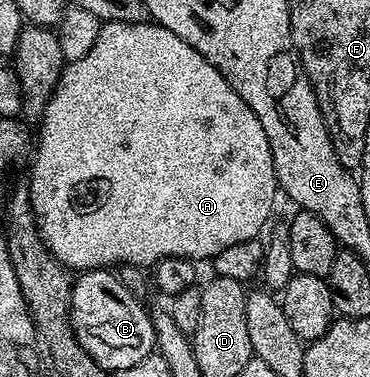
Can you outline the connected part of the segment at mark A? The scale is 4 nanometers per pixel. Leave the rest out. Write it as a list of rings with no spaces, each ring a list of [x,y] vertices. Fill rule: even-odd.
[[[149,20],[140,23],[105,22],[88,55],[84,55],[84,59],[69,62],[63,68],[62,77],[54,94],[48,99],[38,127],[38,154],[34,157],[28,180],[30,206],[42,241],[50,249],[51,255],[71,271],[110,269],[121,265],[153,267],[165,257],[187,257],[195,263],[201,263],[205,257],[206,260],[212,259],[220,255],[224,247],[232,247],[232,243],[255,240],[270,217],[274,196],[280,193],[272,163],[272,147],[252,107],[248,107],[248,103],[236,95],[228,79],[224,79],[224,75],[220,75],[220,71],[216,71],[216,67],[212,67],[212,63],[208,63],[200,51],[184,43],[180,35],[172,35],[172,31],[163,25]]]

